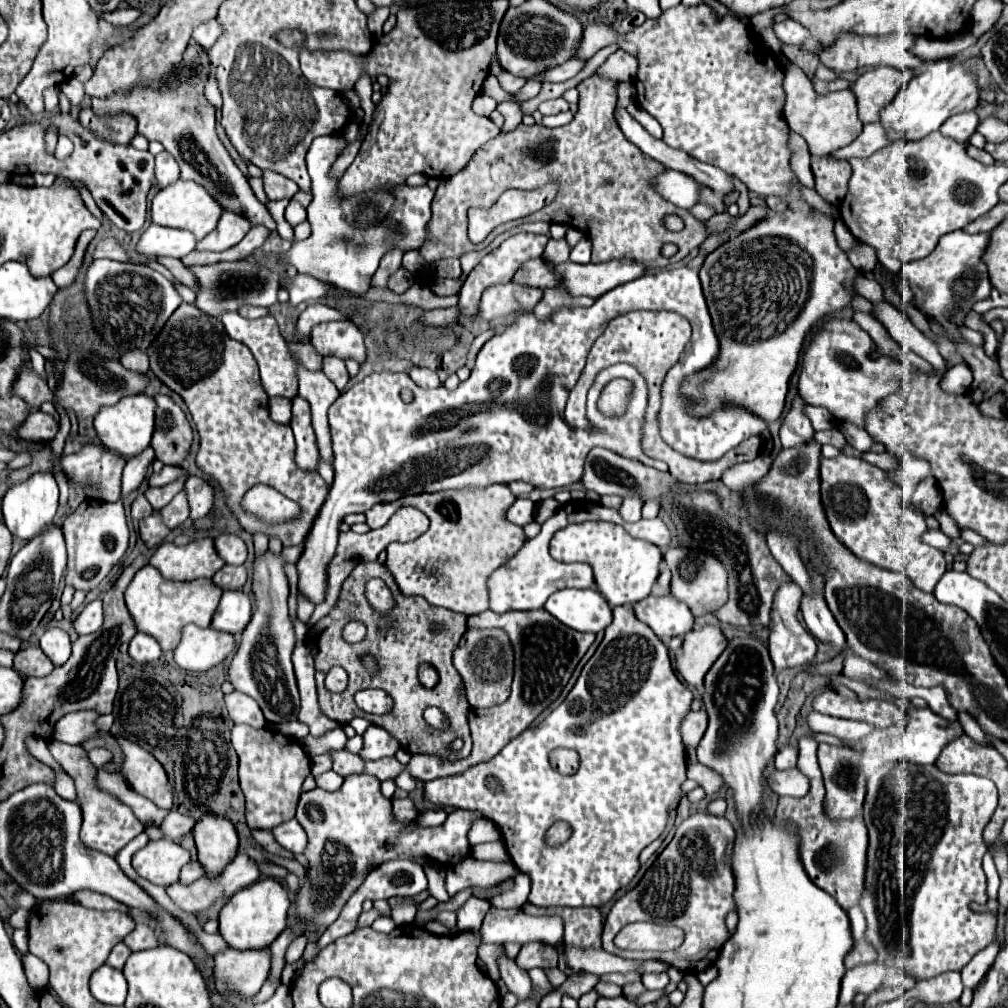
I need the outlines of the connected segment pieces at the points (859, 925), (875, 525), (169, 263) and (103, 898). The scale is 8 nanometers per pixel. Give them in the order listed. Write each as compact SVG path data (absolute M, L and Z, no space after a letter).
M852 906L848 910L848 916L850 916L850 924L852 924L852 936L854 940L862 940L864 936L864 930L866 930L866 920L864 920L864 914L860 910L860 906Z
M838 454L836 458L830 458L830 460L822 458L820 460L820 494L822 494L822 506L824 506L832 532L850 552L854 552L858 558L874 566L894 570L894 572L906 572L916 588L920 588L922 592L934 592L938 580L946 572L944 554L922 542L922 534L928 530L926 518L912 504L912 500L904 496L902 488L890 478L886 470L872 466L862 458L844 456L844 454Z
M164 256L164 258L162 258L162 264L174 274L174 278L178 278L180 282L184 282L186 286L190 286L190 288L196 292L196 288L194 288L194 276L190 276L190 272L186 272L186 266L184 266L178 258Z
M80 890L74 894L74 900L88 908L96 908L96 910L118 910L118 912L124 912L124 914L130 914L128 906L120 904L118 900L106 896L106 894L100 894L100 892L94 892L94 890Z

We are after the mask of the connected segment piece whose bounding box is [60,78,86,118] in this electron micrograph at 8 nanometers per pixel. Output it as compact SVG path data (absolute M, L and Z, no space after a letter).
M70 78L70 80L66 80L66 84L62 84L60 86L60 90L62 90L62 94L66 94L66 98L70 100L70 114L74 116L74 118L78 118L78 112L80 112L80 108L82 108L82 100L84 100L84 86L82 86L82 82L78 82L76 78Z

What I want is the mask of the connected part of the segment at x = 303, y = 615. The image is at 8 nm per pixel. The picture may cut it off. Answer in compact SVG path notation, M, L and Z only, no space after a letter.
M302 592L296 594L296 604L298 604L298 618L300 618L302 622L306 622L308 616L314 612L314 604L312 604L310 600L306 600Z

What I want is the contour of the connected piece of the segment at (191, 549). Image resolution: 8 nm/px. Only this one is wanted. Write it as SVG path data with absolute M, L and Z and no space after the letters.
M198 536L186 546L160 544L150 564L168 580L196 580L212 578L226 562L218 556L212 536Z

